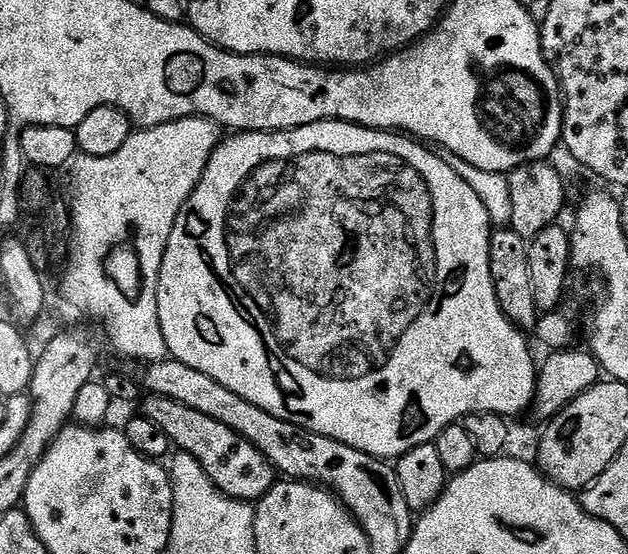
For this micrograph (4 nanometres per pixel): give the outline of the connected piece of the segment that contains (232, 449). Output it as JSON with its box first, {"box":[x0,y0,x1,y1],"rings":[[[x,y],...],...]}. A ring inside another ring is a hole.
{"box":[140,396,279,503],"rings":[[[156,396],[146,397],[142,404],[140,413],[146,418],[155,420],[163,432],[173,442],[178,451],[195,456],[211,476],[211,480],[223,494],[229,498],[237,498],[241,502],[256,503],[267,491],[278,481],[279,475],[273,466],[243,436],[239,436],[227,424],[219,424],[219,420],[211,420],[211,416],[203,416],[203,412],[195,412],[195,408],[187,408],[187,404],[179,404],[179,400],[170,398],[158,398]]]}

